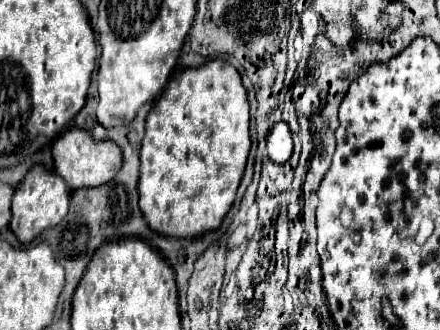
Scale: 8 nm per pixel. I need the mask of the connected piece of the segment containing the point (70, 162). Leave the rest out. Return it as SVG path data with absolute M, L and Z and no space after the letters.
M68 129L62 133L56 143L52 145L54 165L56 173L62 175L62 179L68 183L70 189L82 189L82 187L100 187L116 177L116 171L122 167L122 151L112 141L94 141L92 135L84 129Z

